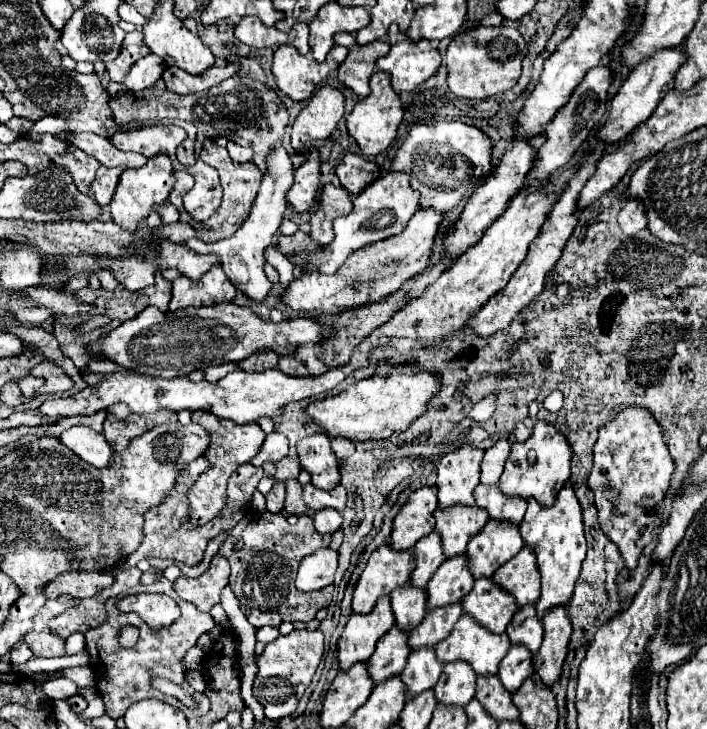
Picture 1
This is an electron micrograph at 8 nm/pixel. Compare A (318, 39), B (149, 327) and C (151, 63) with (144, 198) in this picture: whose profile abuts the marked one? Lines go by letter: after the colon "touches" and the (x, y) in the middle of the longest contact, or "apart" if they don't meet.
A: apart
B: apart
C: apart

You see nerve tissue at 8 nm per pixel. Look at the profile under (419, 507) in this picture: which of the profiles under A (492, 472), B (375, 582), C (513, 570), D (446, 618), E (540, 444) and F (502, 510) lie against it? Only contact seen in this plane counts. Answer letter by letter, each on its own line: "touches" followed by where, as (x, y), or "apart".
A: apart
B: touches (399, 549)
C: apart
D: apart
E: apart
F: apart

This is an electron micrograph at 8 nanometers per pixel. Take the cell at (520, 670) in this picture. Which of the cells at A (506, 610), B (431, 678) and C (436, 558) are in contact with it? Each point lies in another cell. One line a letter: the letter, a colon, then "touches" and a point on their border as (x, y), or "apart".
A: apart
B: apart
C: apart

